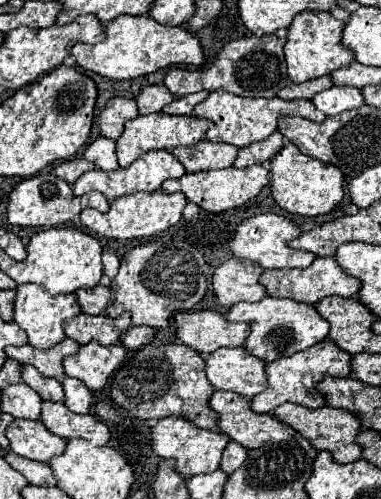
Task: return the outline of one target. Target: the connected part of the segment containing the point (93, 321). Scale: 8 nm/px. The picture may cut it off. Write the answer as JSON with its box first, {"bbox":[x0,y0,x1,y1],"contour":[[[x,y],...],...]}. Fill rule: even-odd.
{"bbox":[65,314,131,346],"contour":[[[79,314],[65,322],[65,334],[67,338],[77,340],[79,344],[87,344],[91,340],[97,340],[103,346],[111,346],[119,342],[121,334],[125,334],[131,328],[131,314],[121,314],[119,318],[111,318],[107,314],[91,316],[91,314]]]}

